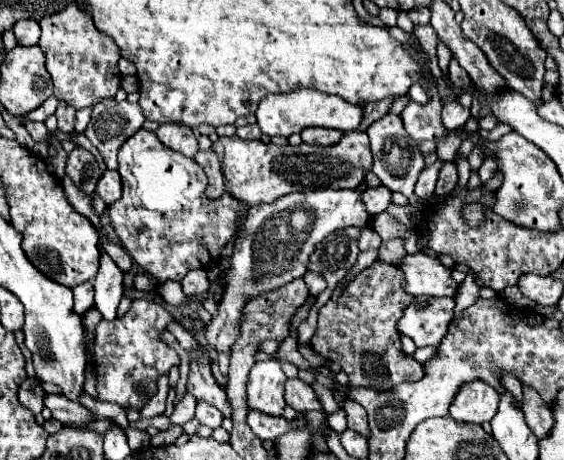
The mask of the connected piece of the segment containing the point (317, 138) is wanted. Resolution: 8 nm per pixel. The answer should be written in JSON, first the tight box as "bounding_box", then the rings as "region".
{"bounding_box":[300,127,342,147],"region":[[[308,127],[300,133],[302,141],[308,145],[320,145],[320,147],[328,147],[328,145],[336,145],[342,139],[342,131],[336,129],[322,129],[322,127]]]}

